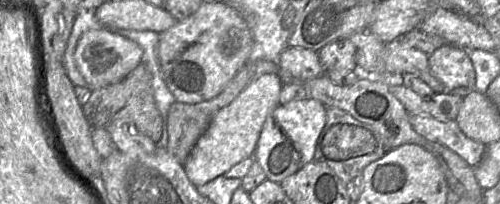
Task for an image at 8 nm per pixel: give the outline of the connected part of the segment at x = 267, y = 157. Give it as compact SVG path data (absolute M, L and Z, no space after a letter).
M308 97L303 100L291 101L286 104L278 105L267 117L253 155L253 158L262 167L266 175L266 179L280 183L285 178L299 171L306 164L312 162L314 160L316 143L325 123L326 106L314 98Z

